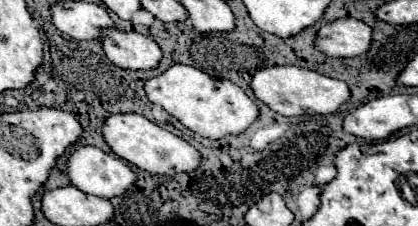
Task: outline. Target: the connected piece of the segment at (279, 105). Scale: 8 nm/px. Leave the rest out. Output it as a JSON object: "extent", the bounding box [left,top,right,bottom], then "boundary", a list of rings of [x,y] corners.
{"extent":[251,67,349,117],"boundary":[[[263,67],[253,75],[251,89],[255,97],[261,99],[271,111],[285,117],[295,117],[303,113],[327,115],[335,113],[345,101],[349,101],[349,87],[343,81],[325,77],[317,71],[309,71],[303,67]]]}

